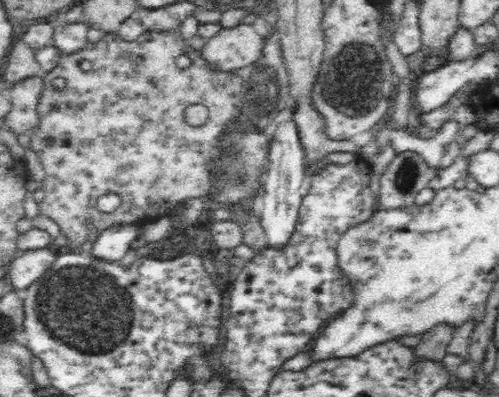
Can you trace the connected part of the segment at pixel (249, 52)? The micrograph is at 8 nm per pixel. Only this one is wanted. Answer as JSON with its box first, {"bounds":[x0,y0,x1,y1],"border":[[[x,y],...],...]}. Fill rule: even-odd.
{"bounds":[200,25,264,72],"border":[[[254,25],[221,28],[214,37],[205,39],[200,54],[205,64],[217,72],[240,71],[257,61],[264,47],[264,39]]]}

